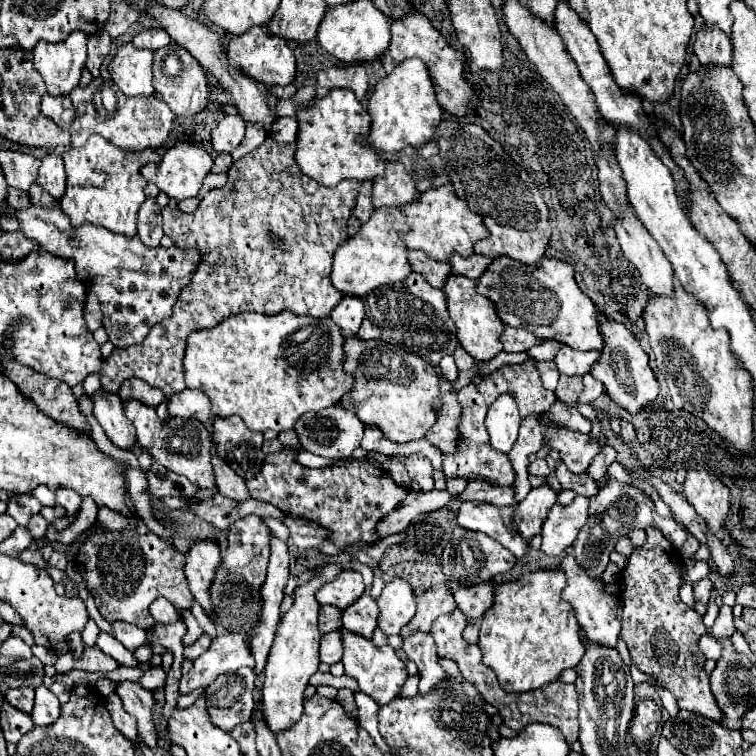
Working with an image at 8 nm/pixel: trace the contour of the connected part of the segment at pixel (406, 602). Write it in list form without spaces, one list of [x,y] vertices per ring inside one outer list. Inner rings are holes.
[[[393,578],[385,584],[381,596],[377,598],[379,606],[379,628],[391,636],[399,634],[399,630],[415,616],[415,600],[413,588],[403,578]]]

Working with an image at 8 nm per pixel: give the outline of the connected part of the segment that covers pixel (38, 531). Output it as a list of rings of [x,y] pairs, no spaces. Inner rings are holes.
[[[41,514],[33,516],[33,518],[29,520],[29,524],[27,524],[27,530],[29,530],[29,534],[31,534],[33,538],[41,538],[41,536],[45,536],[47,520],[45,520]]]

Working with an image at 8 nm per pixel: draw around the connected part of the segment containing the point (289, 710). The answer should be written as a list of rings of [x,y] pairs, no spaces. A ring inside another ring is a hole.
[[[325,564],[319,566],[319,576],[311,582],[299,586],[295,590],[295,602],[285,614],[285,618],[277,626],[277,636],[271,646],[267,666],[265,666],[265,684],[263,684],[263,696],[261,696],[261,712],[265,718],[265,724],[273,734],[279,734],[283,730],[289,730],[303,712],[303,692],[309,684],[309,678],[317,672],[319,666],[319,630],[317,630],[317,612],[319,602],[315,600],[315,592],[329,580],[333,580],[343,570],[341,564]]]

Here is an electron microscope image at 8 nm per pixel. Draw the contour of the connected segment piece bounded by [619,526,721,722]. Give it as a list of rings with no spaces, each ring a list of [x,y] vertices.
[[[649,526],[645,544],[633,550],[621,574],[621,636],[627,642],[633,664],[643,674],[651,676],[653,684],[669,690],[681,710],[721,722],[721,710],[713,700],[709,676],[703,670],[705,658],[697,648],[699,636],[705,634],[705,624],[703,618],[679,598],[683,582],[681,572],[683,562],[675,556],[675,546],[661,534],[659,528]]]

